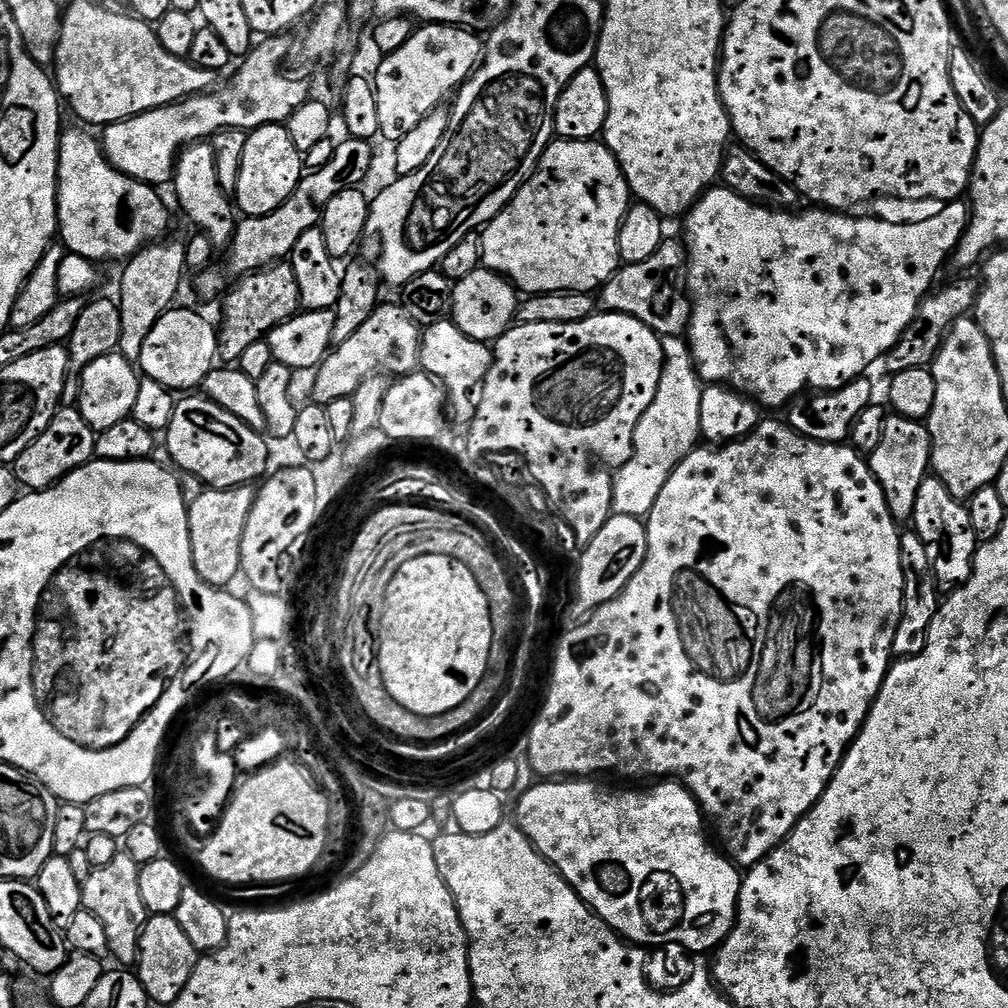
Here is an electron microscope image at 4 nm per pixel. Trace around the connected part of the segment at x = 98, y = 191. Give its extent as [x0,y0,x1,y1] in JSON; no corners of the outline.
[56,127,168,262]

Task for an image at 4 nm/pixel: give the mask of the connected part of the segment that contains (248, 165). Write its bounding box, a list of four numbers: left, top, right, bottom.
[234,124,306,217]

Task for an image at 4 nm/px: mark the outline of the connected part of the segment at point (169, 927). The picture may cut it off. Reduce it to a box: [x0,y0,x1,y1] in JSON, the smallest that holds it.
[138,915,198,1006]

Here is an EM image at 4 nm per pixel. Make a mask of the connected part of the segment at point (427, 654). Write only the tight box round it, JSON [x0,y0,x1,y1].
[378,556,491,716]

